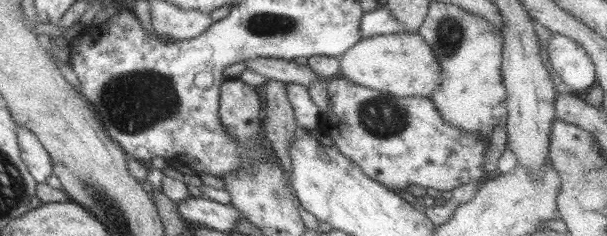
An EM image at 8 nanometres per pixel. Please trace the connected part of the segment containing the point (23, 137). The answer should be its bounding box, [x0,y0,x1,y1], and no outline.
[17,123,53,184]

